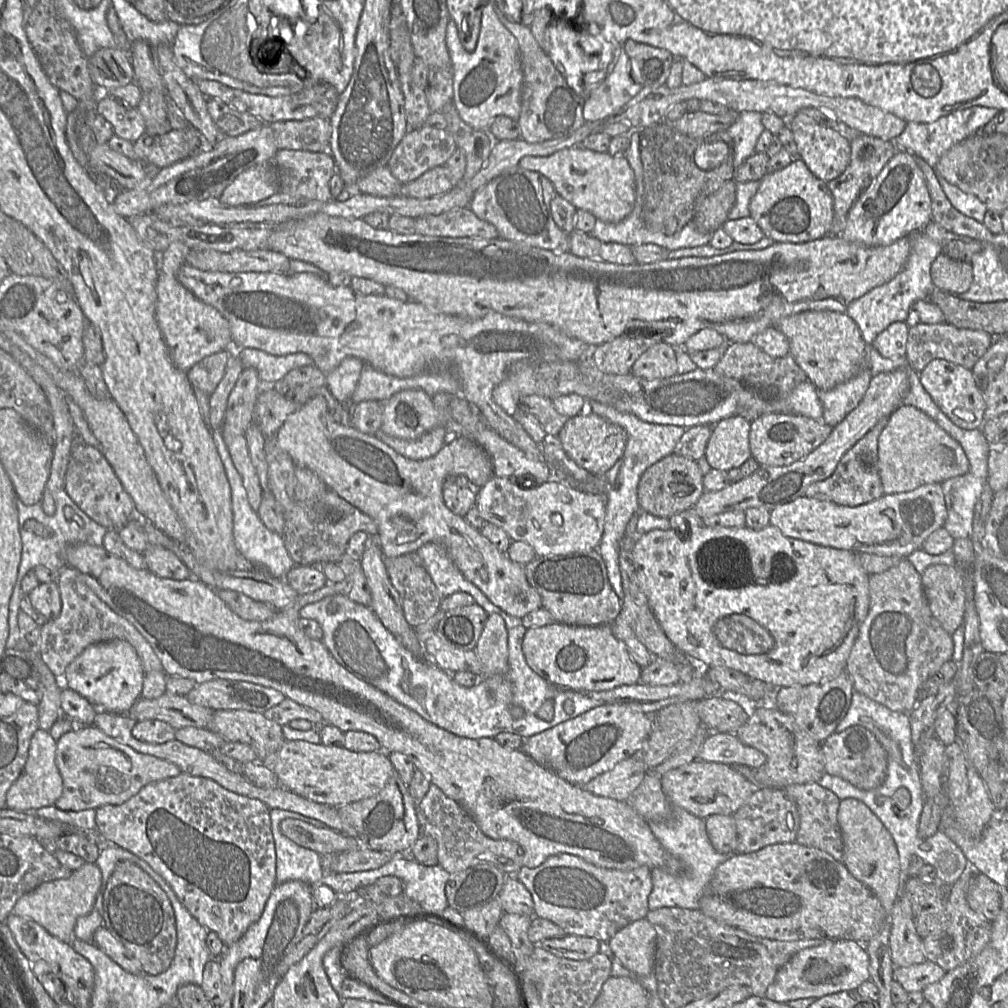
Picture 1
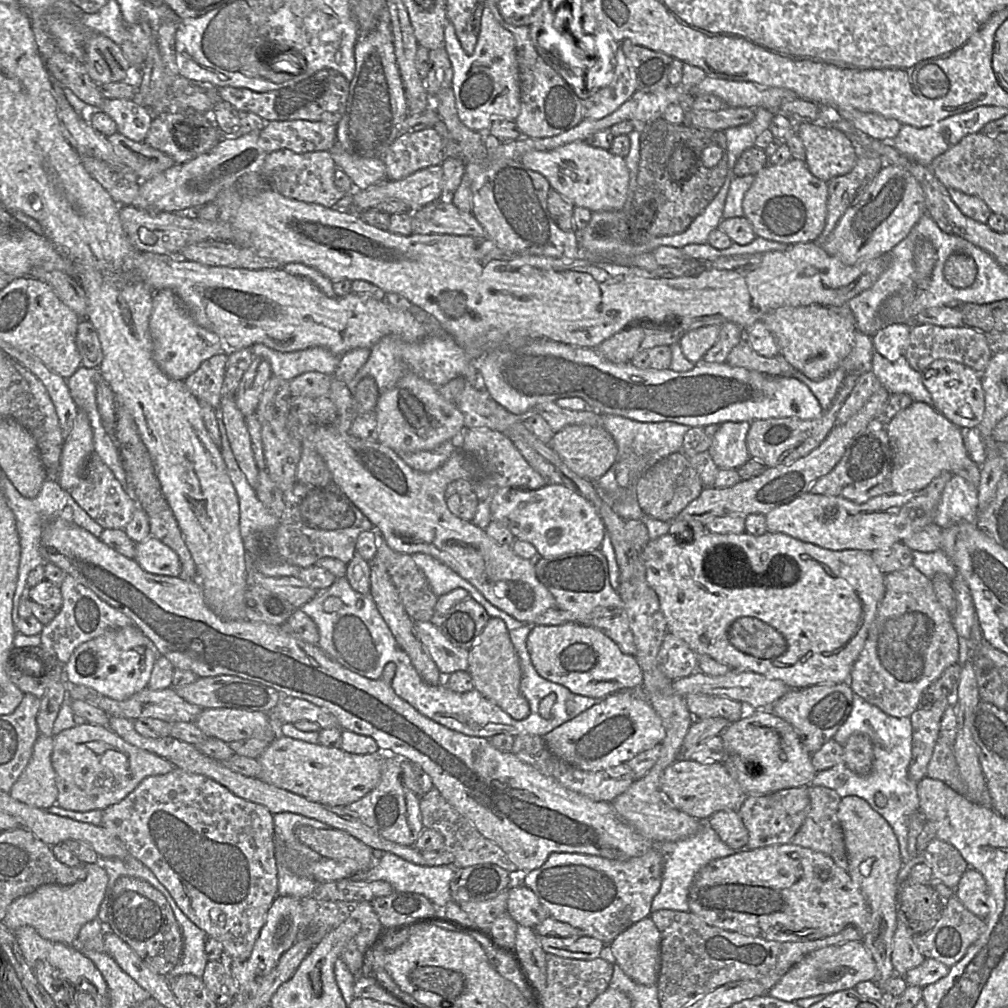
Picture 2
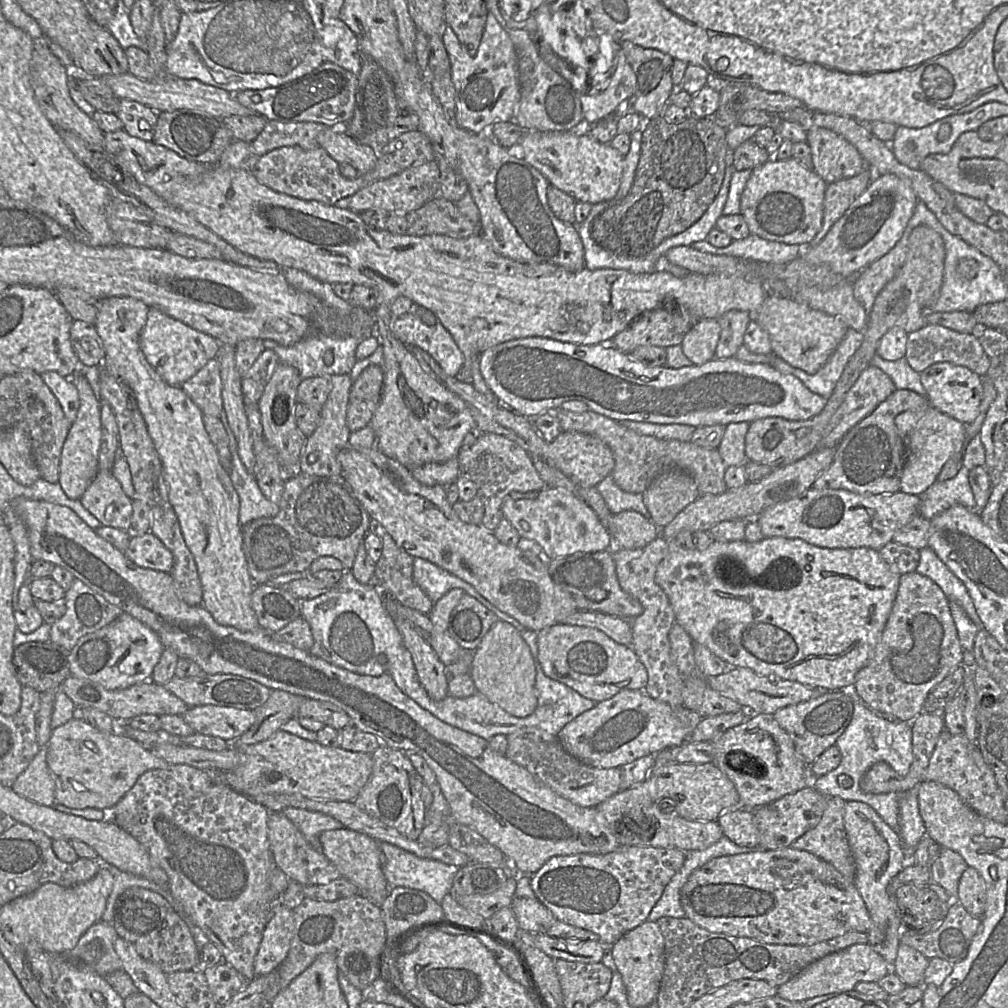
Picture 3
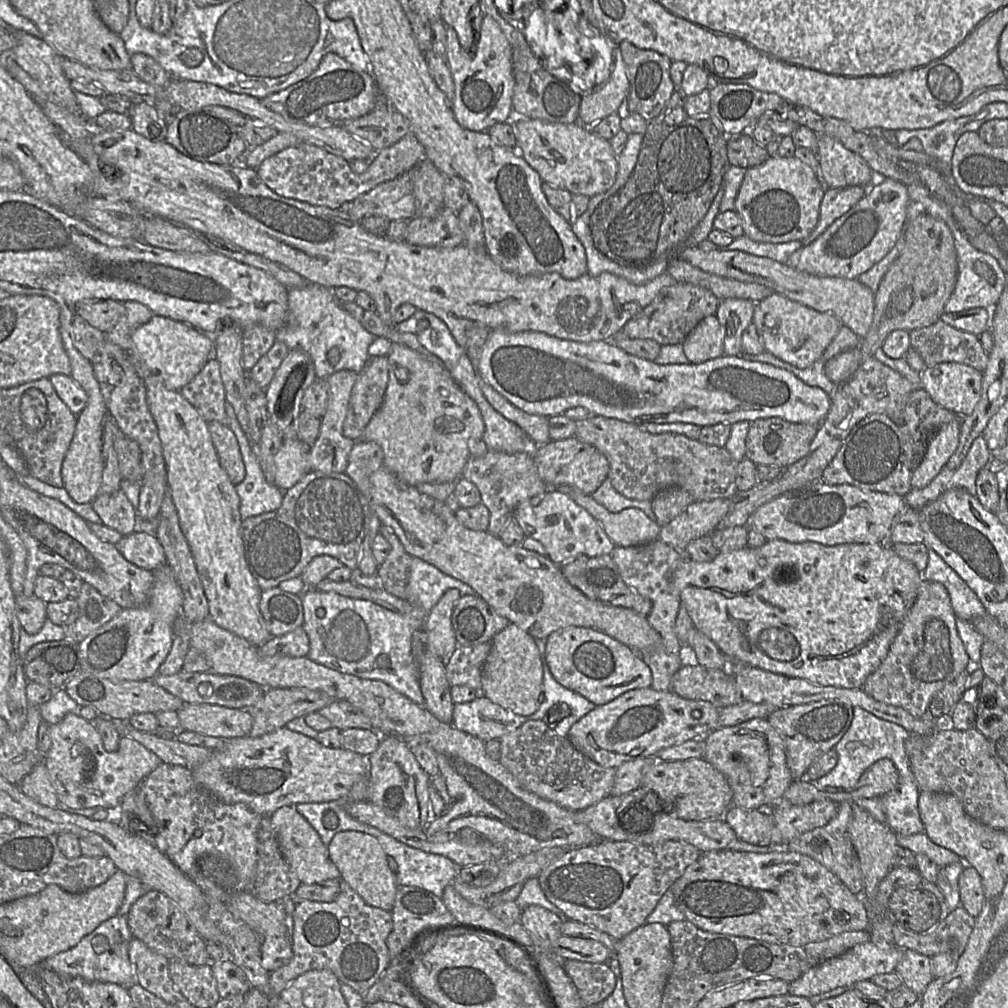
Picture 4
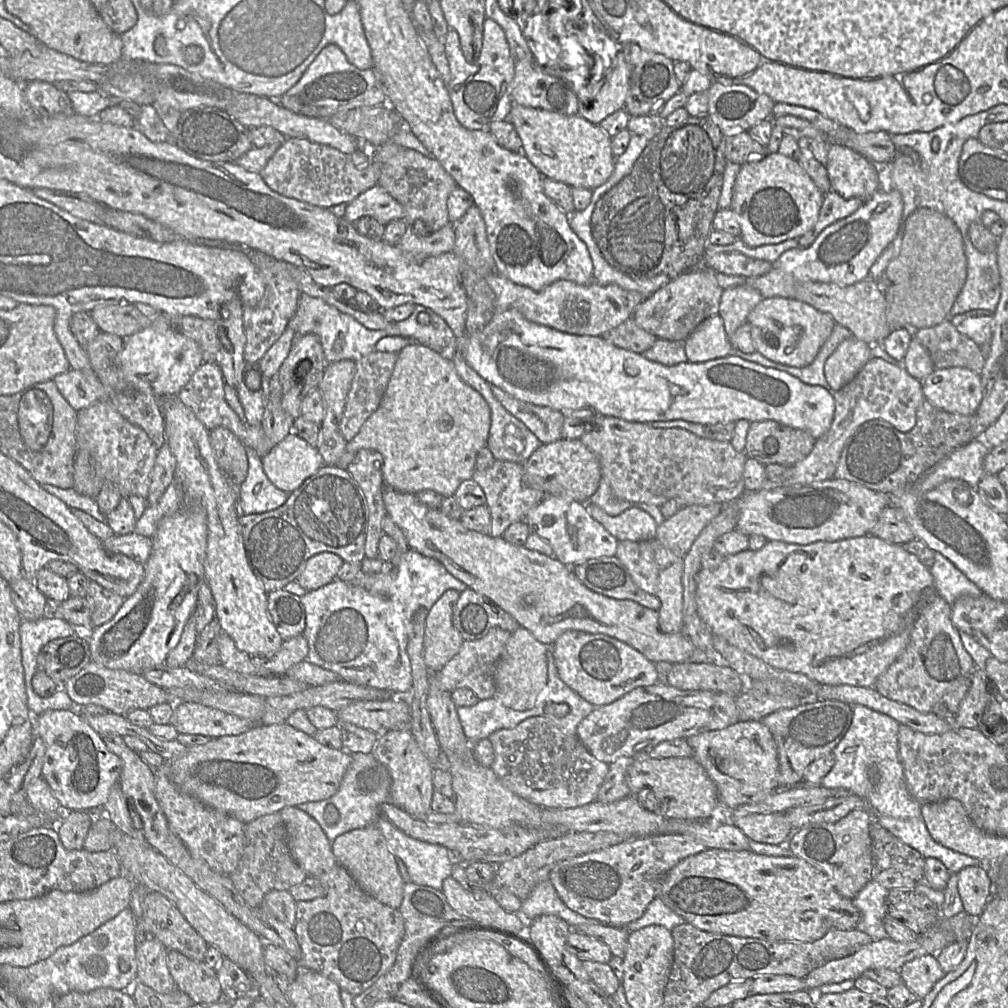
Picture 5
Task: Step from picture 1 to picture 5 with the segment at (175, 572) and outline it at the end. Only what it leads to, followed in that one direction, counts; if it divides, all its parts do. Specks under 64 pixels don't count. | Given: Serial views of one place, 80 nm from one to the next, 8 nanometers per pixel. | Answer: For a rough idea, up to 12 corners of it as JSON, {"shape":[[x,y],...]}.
{"shape":[[135,532],[102,541],[111,553],[121,553],[144,565],[152,538]]}

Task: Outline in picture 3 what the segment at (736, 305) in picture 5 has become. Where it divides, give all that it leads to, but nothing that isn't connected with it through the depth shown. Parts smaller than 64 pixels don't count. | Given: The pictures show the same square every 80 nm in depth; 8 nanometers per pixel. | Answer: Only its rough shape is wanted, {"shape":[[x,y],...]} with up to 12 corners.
{"shape":[[730,310],[718,318],[716,359],[735,356],[753,315]]}

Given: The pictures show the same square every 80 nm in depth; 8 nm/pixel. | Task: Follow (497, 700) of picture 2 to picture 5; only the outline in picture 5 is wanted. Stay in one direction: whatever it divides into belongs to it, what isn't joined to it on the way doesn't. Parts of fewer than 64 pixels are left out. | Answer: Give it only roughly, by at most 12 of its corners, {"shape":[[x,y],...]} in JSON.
{"shape":[[521,626],[494,671],[492,698],[532,709],[547,684],[550,646]]}

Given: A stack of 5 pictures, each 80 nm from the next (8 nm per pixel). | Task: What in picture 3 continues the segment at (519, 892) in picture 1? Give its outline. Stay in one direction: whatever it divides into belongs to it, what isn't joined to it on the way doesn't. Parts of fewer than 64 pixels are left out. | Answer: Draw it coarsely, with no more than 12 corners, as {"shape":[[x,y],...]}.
{"shape":[[514,897],[520,930],[547,933],[557,921],[535,898]]}

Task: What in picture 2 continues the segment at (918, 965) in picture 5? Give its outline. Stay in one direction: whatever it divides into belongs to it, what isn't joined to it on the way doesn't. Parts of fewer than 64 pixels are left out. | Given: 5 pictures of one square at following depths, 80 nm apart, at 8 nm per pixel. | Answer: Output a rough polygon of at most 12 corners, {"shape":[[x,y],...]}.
{"shape":[[899,910],[891,958],[901,976],[926,958]]}

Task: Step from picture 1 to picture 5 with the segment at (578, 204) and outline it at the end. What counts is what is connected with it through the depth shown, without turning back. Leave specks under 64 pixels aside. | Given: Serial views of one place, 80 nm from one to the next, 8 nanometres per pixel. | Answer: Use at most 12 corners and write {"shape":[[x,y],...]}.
{"shape":[[512,103],[521,153],[544,178],[593,190],[612,138],[580,115]]}

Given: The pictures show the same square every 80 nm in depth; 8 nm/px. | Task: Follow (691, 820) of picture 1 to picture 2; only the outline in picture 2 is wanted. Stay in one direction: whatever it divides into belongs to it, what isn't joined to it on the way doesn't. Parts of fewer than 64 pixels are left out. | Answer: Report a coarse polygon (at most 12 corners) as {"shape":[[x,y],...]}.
{"shape":[[707,822],[690,837],[655,844],[663,854],[651,912],[690,911],[698,872],[736,851]]}

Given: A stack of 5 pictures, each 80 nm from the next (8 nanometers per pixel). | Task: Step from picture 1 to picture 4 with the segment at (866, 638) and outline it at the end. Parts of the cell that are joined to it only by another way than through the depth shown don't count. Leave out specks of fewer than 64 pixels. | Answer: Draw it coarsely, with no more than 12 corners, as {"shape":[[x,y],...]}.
{"shape":[[923,580],[861,689],[926,717],[972,668],[944,586]]}

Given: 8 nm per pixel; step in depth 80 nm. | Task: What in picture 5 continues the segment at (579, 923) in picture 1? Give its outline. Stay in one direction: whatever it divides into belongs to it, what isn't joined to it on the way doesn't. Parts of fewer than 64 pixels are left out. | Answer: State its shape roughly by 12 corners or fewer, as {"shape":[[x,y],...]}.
{"shape":[[690,835],[631,838],[561,861],[564,904],[624,927],[675,865],[706,849]]}

